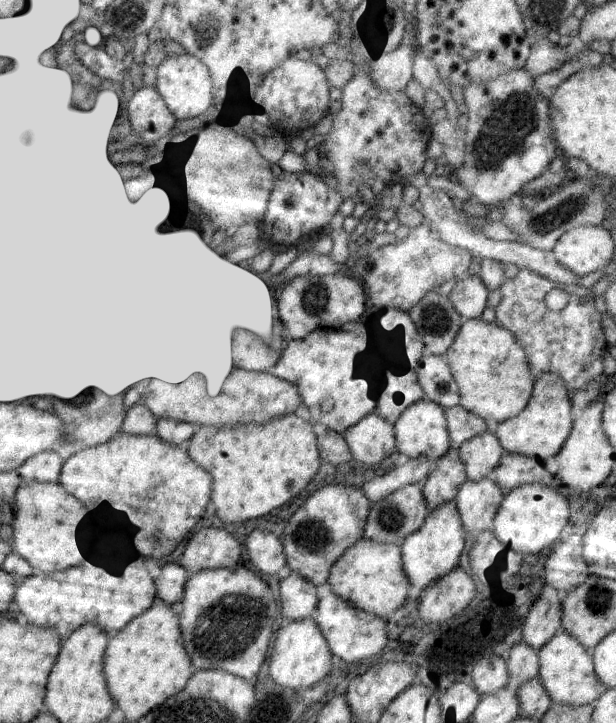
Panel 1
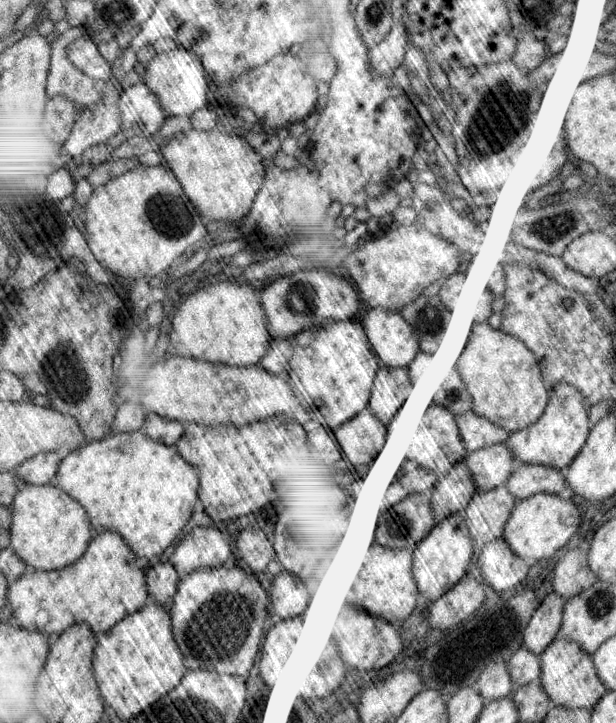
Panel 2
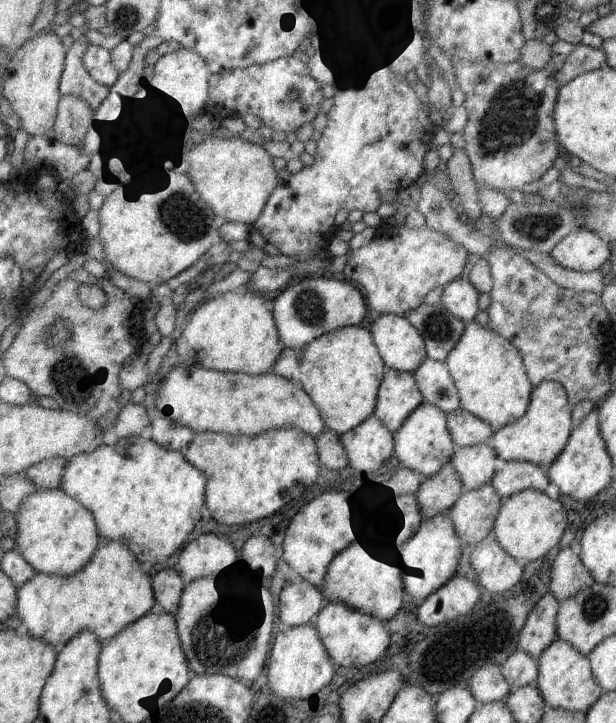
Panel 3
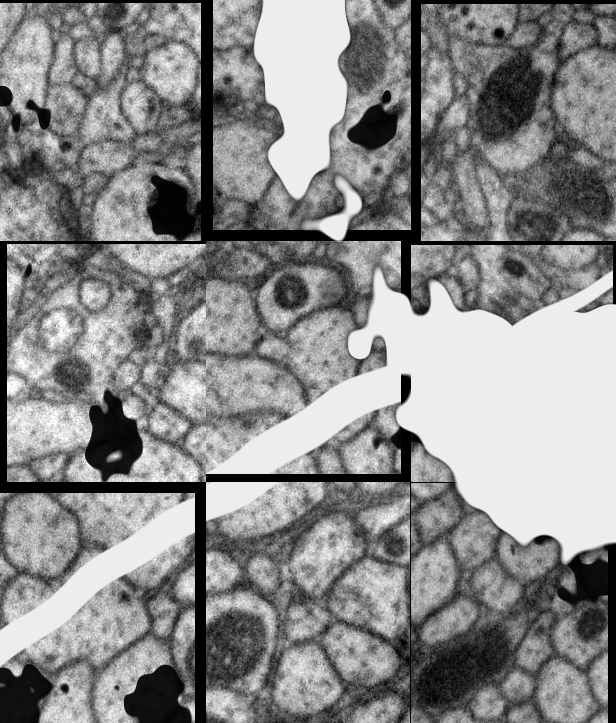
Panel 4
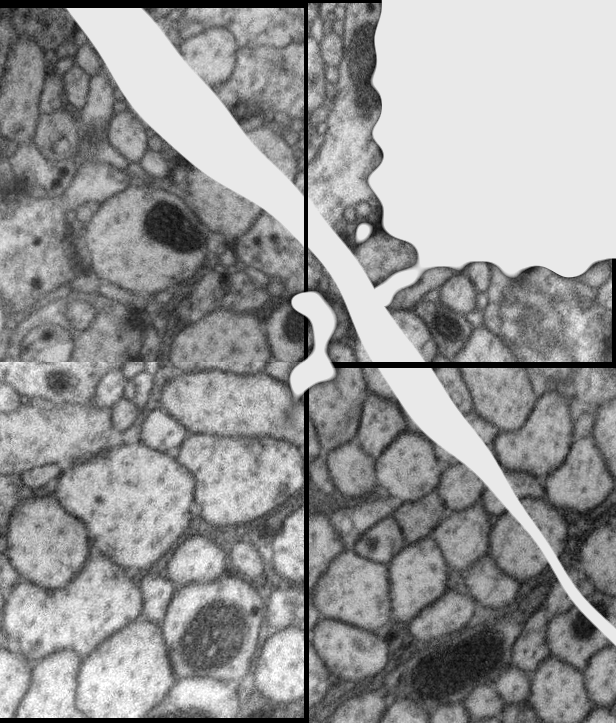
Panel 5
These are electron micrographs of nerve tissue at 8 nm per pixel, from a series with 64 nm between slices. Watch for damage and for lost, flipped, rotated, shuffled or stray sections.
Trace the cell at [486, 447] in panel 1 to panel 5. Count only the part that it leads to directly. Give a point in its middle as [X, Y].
[460, 486]

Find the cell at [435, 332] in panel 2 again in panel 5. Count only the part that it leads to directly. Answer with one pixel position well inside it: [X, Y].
[450, 330]

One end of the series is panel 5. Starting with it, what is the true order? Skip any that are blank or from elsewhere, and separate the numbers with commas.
5, 4, 3, 2, 1

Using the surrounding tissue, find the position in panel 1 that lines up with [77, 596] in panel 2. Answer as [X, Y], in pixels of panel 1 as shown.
[84, 599]

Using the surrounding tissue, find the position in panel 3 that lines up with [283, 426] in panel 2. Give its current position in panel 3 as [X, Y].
[294, 431]

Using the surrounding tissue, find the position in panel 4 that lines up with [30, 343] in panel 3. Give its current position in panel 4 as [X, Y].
[32, 338]

